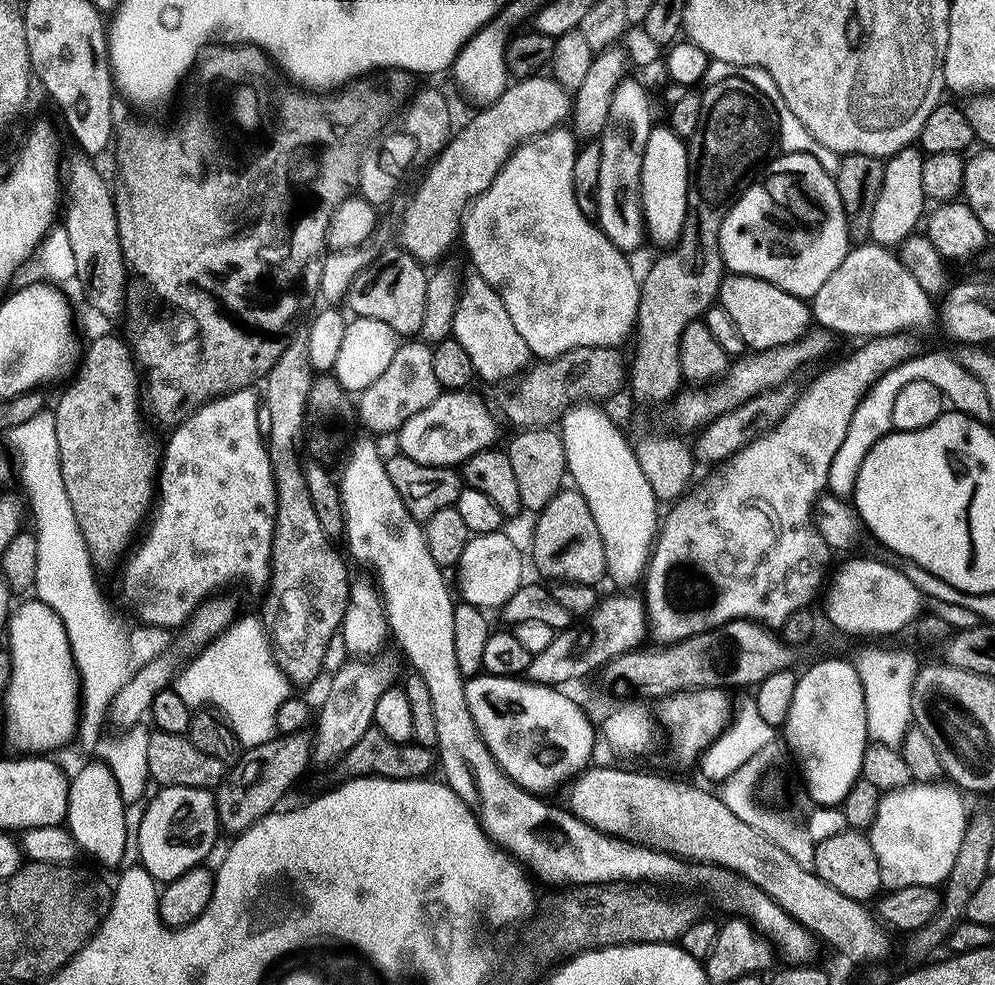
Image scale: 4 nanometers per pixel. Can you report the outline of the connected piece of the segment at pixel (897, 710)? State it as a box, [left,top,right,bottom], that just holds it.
[854,648,918,746]

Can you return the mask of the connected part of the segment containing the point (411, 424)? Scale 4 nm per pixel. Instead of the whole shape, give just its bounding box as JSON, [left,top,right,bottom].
[396,389,498,467]

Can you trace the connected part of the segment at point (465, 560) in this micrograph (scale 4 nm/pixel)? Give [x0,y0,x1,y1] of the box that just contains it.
[458,530,524,610]

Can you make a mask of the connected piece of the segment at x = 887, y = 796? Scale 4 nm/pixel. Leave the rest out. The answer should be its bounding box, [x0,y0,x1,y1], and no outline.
[870,782,969,889]

